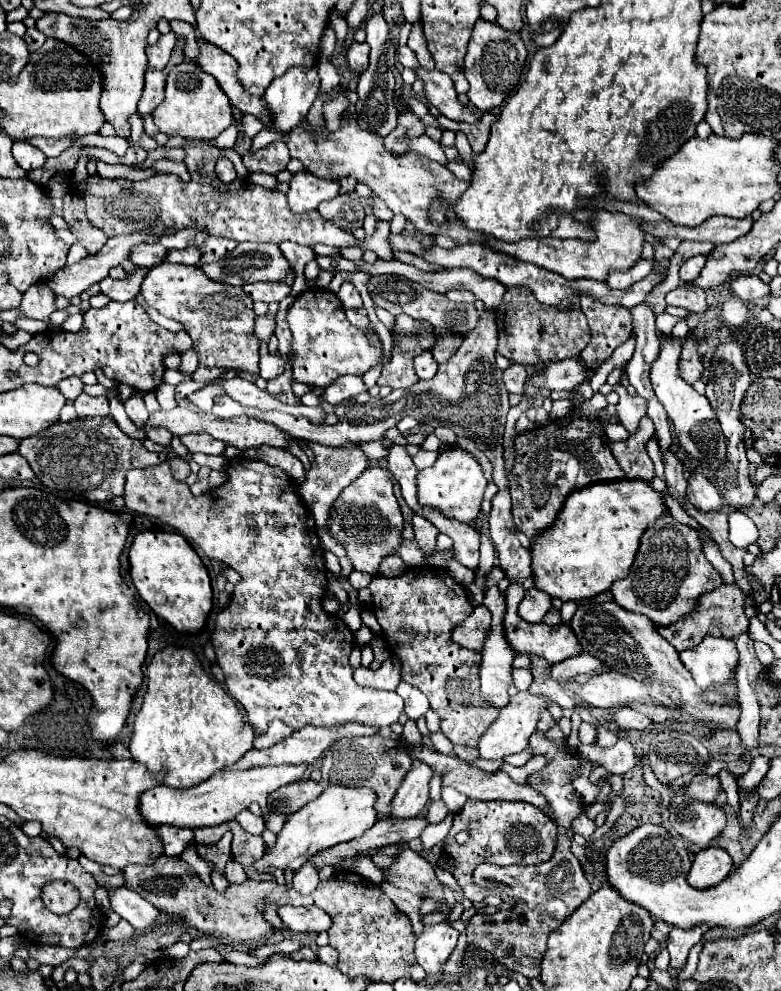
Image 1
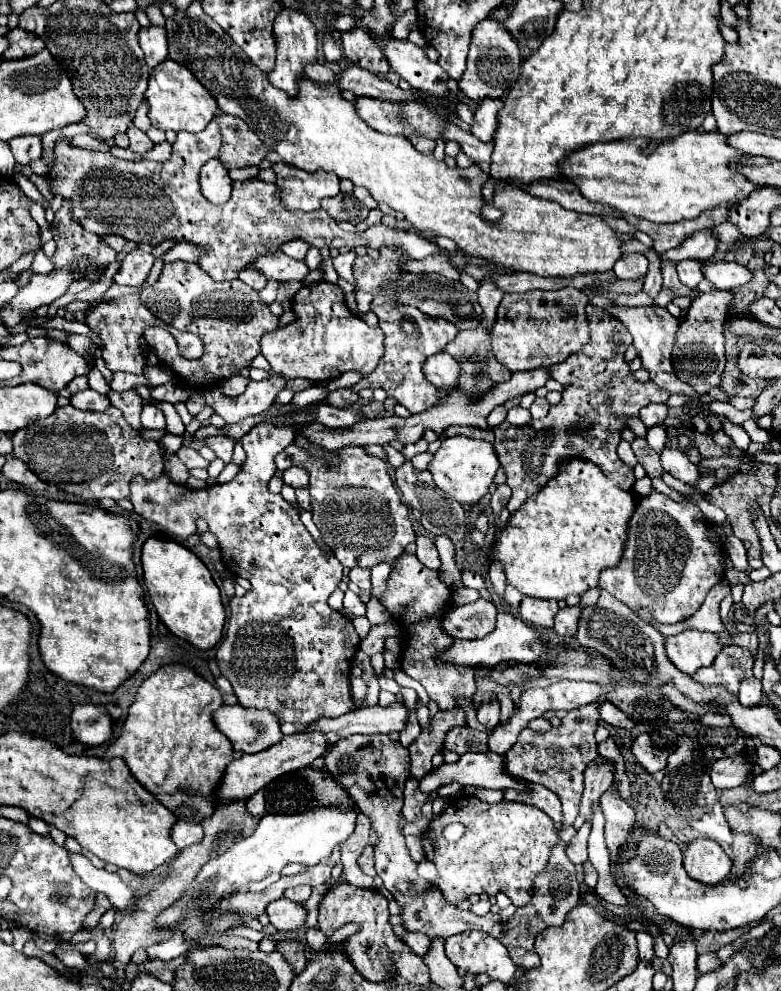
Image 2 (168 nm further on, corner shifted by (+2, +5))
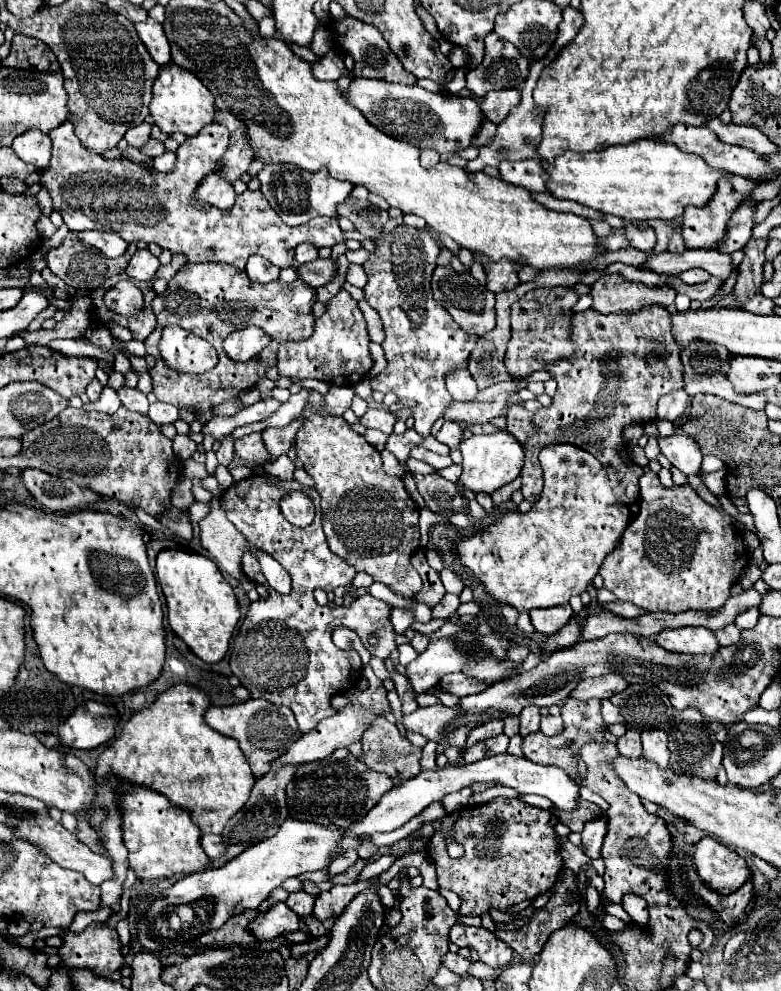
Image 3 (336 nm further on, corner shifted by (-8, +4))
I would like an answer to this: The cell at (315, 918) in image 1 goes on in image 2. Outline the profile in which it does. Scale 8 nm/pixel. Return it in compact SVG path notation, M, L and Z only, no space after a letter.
M279 898L279 900L271 902L265 912L269 916L269 922L281 932L291 932L291 930L303 928L305 918L307 918L307 908L303 904L289 902L287 898Z

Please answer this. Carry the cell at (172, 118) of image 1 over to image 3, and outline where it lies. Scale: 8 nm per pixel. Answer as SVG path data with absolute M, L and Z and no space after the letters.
M167 63L159 69L159 75L153 83L153 99L149 105L149 115L153 123L163 133L181 131L185 135L197 135L197 131L213 121L215 113L215 101L211 91L195 77L191 71L177 67L175 63Z

